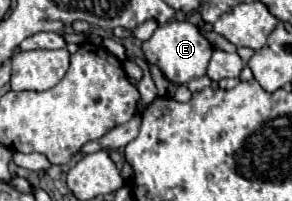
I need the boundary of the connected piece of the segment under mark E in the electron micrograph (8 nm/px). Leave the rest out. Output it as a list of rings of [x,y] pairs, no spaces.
[[[168,22],[164,26],[158,26],[152,38],[142,42],[142,52],[150,64],[156,64],[162,74],[176,86],[188,84],[194,78],[200,78],[206,74],[212,46],[210,42],[198,32],[198,28],[190,22]]]

